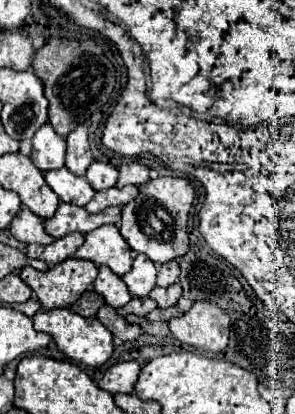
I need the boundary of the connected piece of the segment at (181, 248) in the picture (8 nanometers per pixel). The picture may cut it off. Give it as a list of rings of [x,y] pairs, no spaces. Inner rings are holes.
[[[158,177],[140,185],[140,195],[122,207],[120,233],[132,251],[146,255],[152,263],[162,265],[188,253],[188,211],[194,201],[194,189],[184,177]]]

